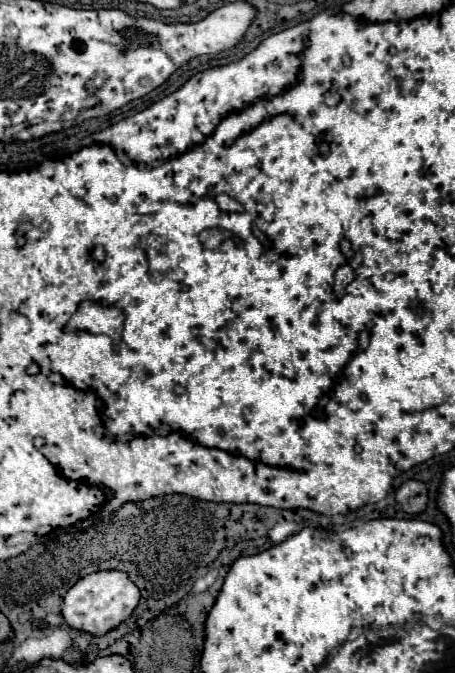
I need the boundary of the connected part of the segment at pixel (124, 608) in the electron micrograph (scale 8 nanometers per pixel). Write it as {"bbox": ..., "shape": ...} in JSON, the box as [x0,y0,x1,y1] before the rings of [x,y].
{"bbox":[61,569,140,635],"shape":[[[116,569],[96,571],[78,579],[68,589],[61,606],[61,614],[65,622],[78,631],[104,635],[106,631],[120,625],[126,617],[130,617],[138,601],[140,601],[140,589],[130,580],[128,573]]]}

